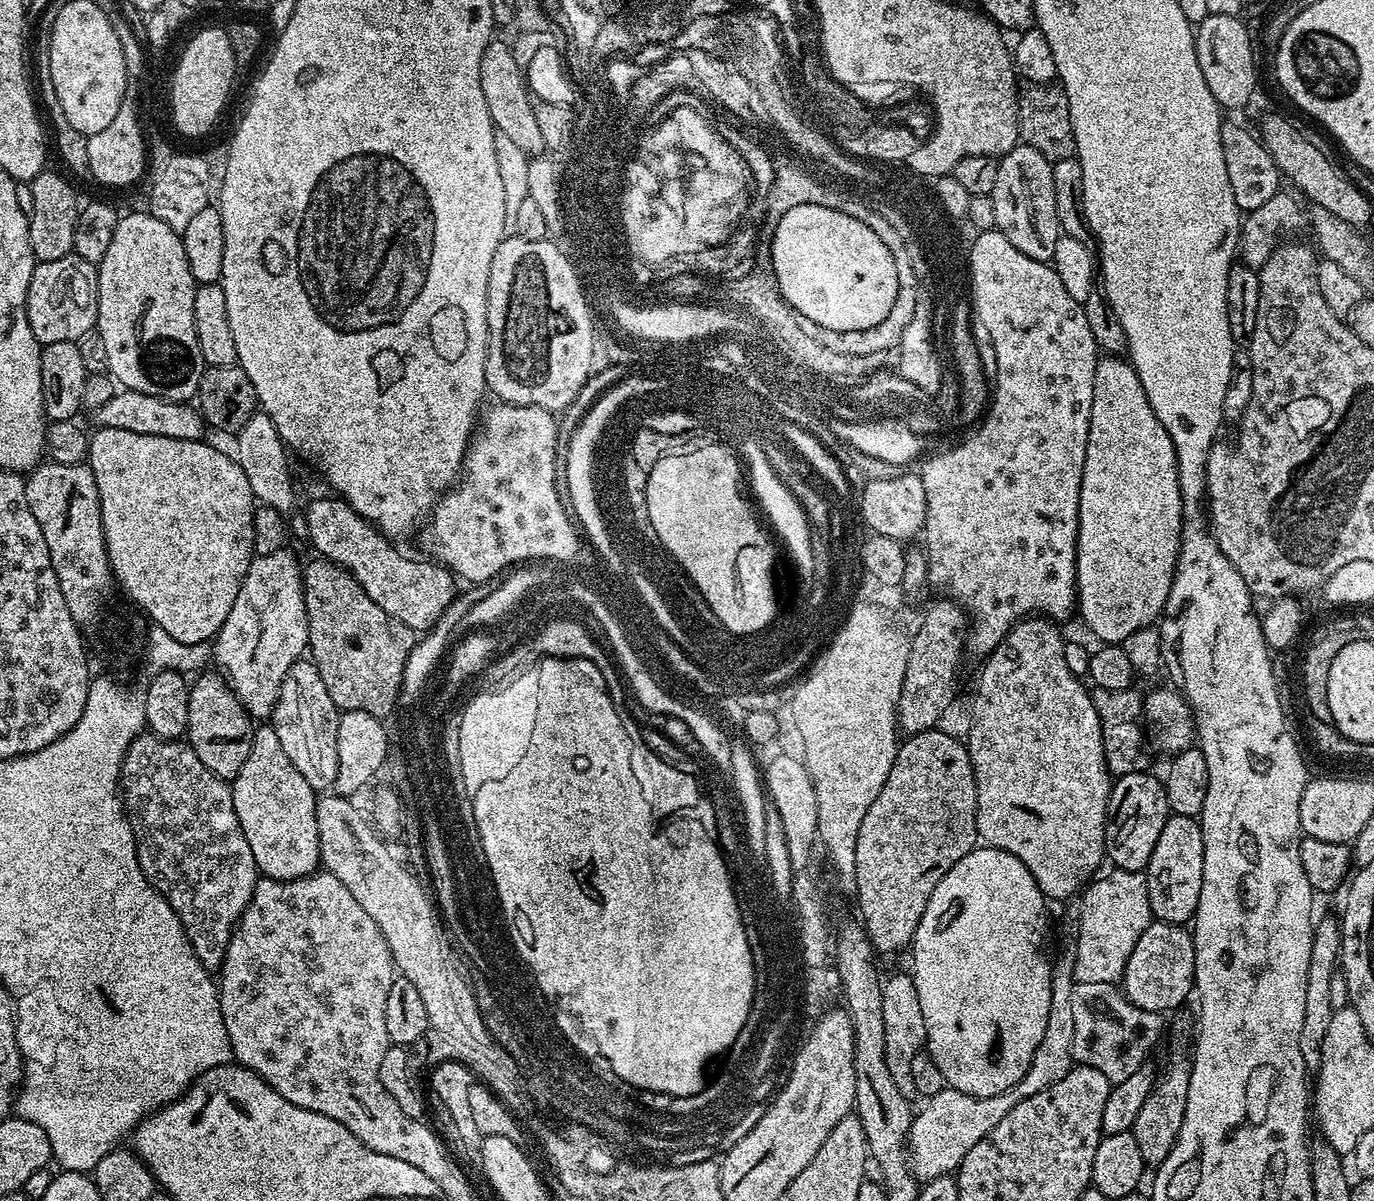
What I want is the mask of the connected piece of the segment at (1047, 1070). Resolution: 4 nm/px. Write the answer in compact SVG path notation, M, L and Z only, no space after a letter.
M1072 902L1067 905L1068 913L1060 924L1060 953L1052 960L1052 993L1050 994L1050 1014L1046 1018L1046 1030L1042 1033L1042 1042L1038 1042L1038 1050L1034 1050L1034 1058L1030 1058L1030 1070L1010 1090L1002 1094L994 1094L990 1098L962 1094L957 1088L945 1086L938 1094L927 1101L924 1109L917 1111L912 1117L912 1125L908 1131L907 1150L912 1165L912 1173L917 1181L933 1180L939 1176L955 1173L962 1158L970 1154L973 1146L982 1142L1018 1102L1030 1098L1030 1094L1038 1094L1054 1082L1062 1082L1066 1074L1074 1066L1072 1059L1074 1039L1073 1003L1071 990L1074 983L1074 962L1078 958L1076 931L1080 929L1080 905Z

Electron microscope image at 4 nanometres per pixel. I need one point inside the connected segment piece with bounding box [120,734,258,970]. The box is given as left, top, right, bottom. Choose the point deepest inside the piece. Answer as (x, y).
(190, 845)

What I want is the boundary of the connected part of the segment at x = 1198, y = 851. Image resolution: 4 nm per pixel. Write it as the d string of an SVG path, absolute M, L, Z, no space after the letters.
M1169 815L1146 869L1150 906L1156 920L1184 926L1195 917L1198 894L1202 894L1203 861L1204 843L1199 819Z

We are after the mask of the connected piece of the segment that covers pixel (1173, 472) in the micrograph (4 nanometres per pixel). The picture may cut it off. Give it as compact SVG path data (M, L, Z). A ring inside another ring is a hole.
M1101 355L1094 370L1094 398L1090 410L1090 430L1086 442L1086 462L1082 470L1082 486L1080 487L1080 529L1076 539L1076 603L1078 616L1084 619L1084 624L1104 644L1123 645L1130 634L1155 625L1159 621L1166 598L1170 594L1170 586L1174 578L1174 570L1180 553L1180 535L1184 525L1182 510L1182 494L1178 486L1178 458L1174 450L1174 442L1170 442L1170 434L1158 422L1150 402L1146 398L1146 390L1142 390L1142 382L1135 368L1127 359L1118 356Z

